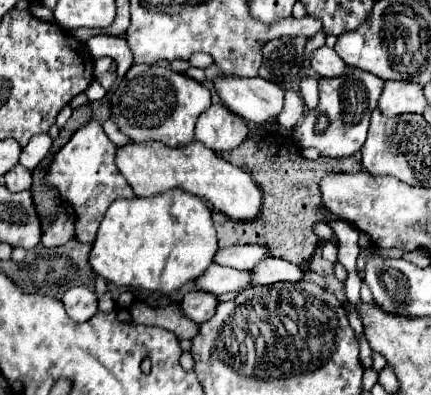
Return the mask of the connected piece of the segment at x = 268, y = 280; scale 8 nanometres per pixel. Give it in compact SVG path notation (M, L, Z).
M277 258L261 260L251 272L253 272L253 278L251 278L253 286L303 280L303 270L299 266L293 266L285 260L277 260Z

